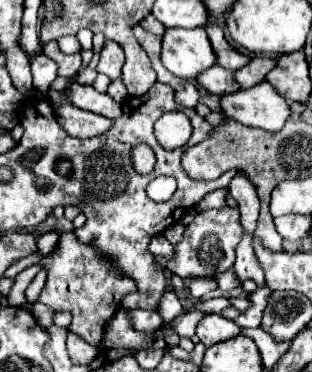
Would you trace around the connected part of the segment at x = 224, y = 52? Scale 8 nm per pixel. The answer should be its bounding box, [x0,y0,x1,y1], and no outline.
[205,25,249,71]

